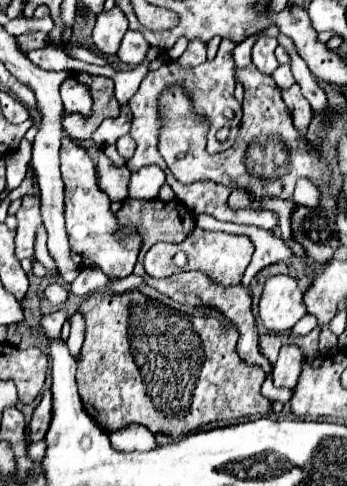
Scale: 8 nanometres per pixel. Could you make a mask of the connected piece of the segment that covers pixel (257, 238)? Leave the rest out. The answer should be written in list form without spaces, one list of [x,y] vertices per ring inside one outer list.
[[[201,214],[195,218],[195,224],[203,230],[219,230],[219,232],[227,232],[227,234],[243,234],[247,236],[253,246],[253,258],[245,270],[245,276],[241,280],[243,286],[249,286],[249,282],[253,280],[253,276],[257,272],[261,272],[265,266],[281,262],[281,260],[289,260],[295,254],[291,254],[291,248],[277,236],[273,236],[269,230],[261,230],[255,226],[241,226],[241,224],[233,224],[233,222],[219,222],[207,214]]]

